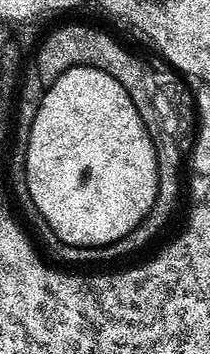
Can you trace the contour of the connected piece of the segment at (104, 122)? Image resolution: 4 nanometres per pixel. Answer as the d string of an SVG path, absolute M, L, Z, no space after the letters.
M76 66L72 70L64 70L60 78L53 80L51 84L43 91L42 99L38 103L35 120L31 124L30 133L28 134L26 144L26 182L28 194L36 206L36 210L48 222L48 226L65 244L77 244L79 246L101 246L111 244L124 234L128 234L134 229L141 220L146 219L147 214L152 210L156 202L158 193L158 157L159 149L154 149L155 137L150 134L144 134L144 116L137 106L132 102L128 90L99 68L89 68L88 66Z

